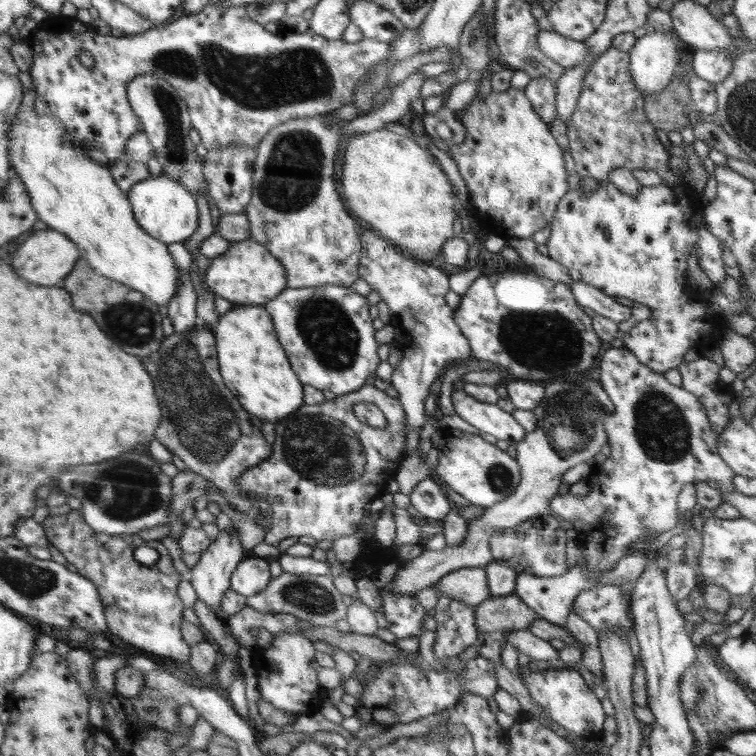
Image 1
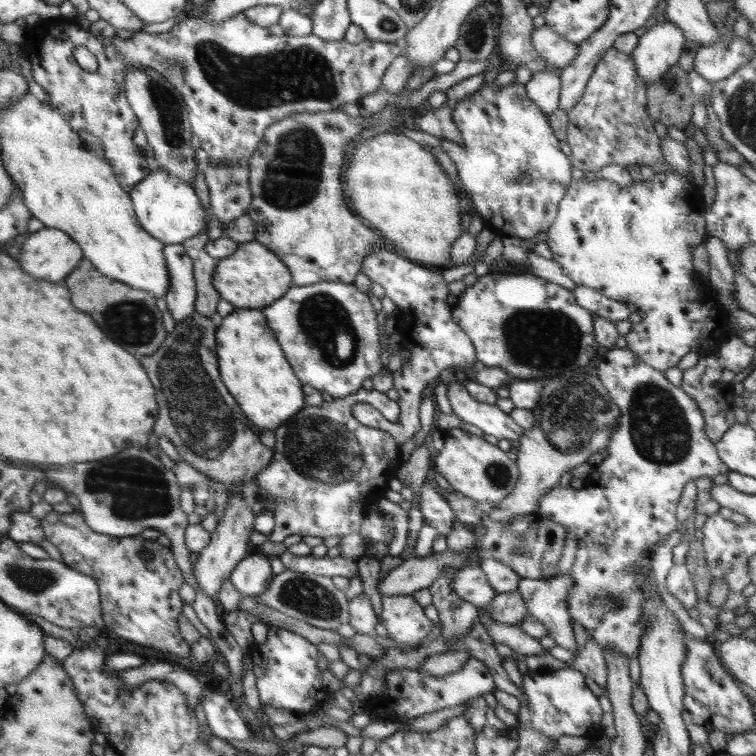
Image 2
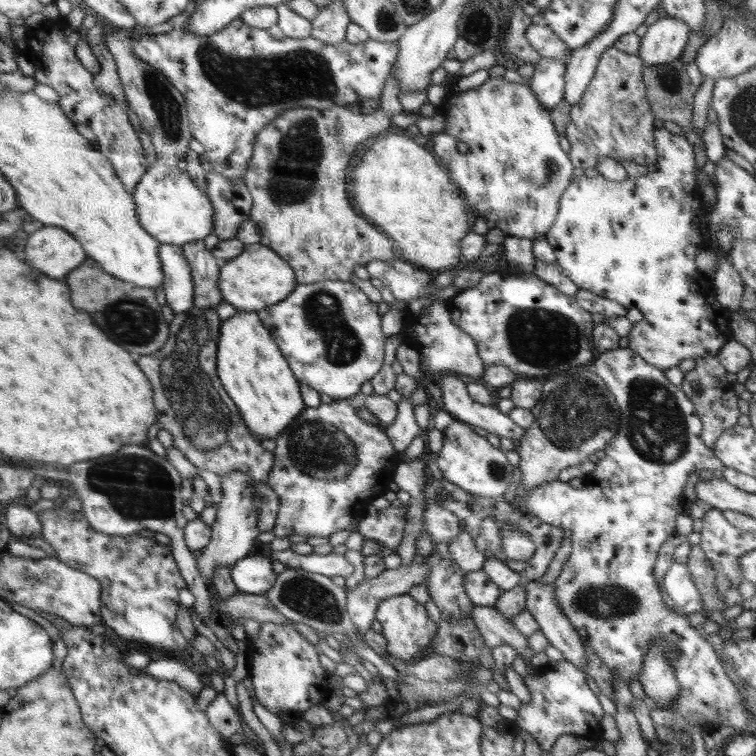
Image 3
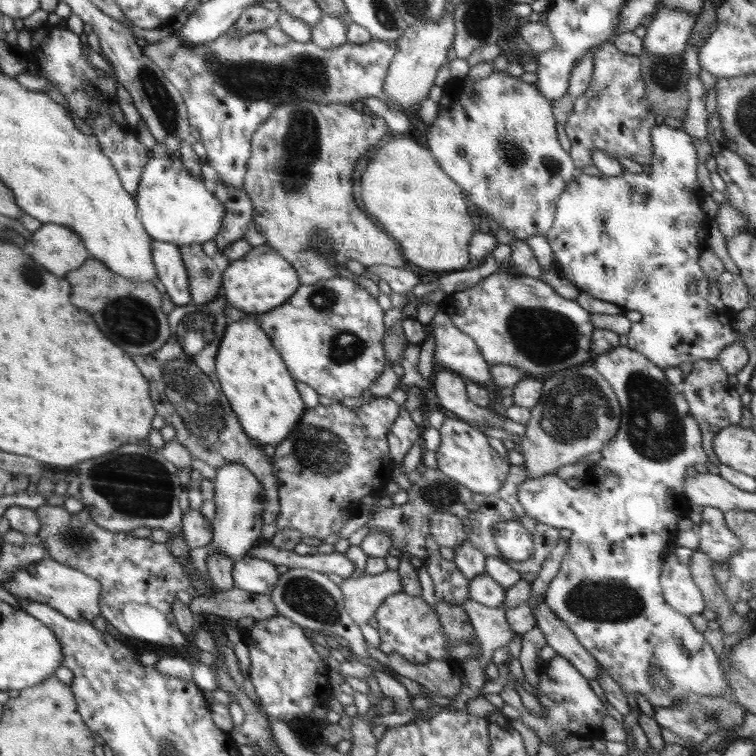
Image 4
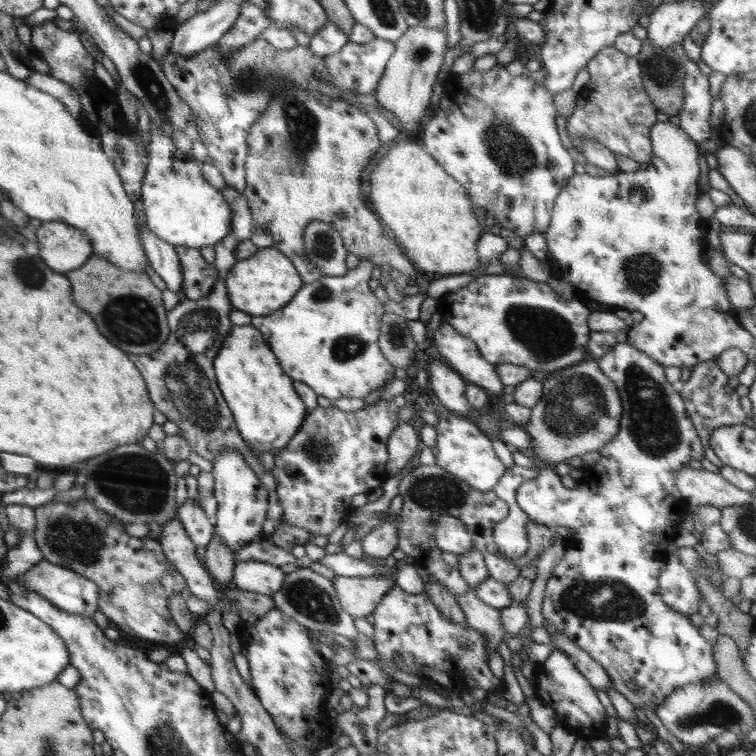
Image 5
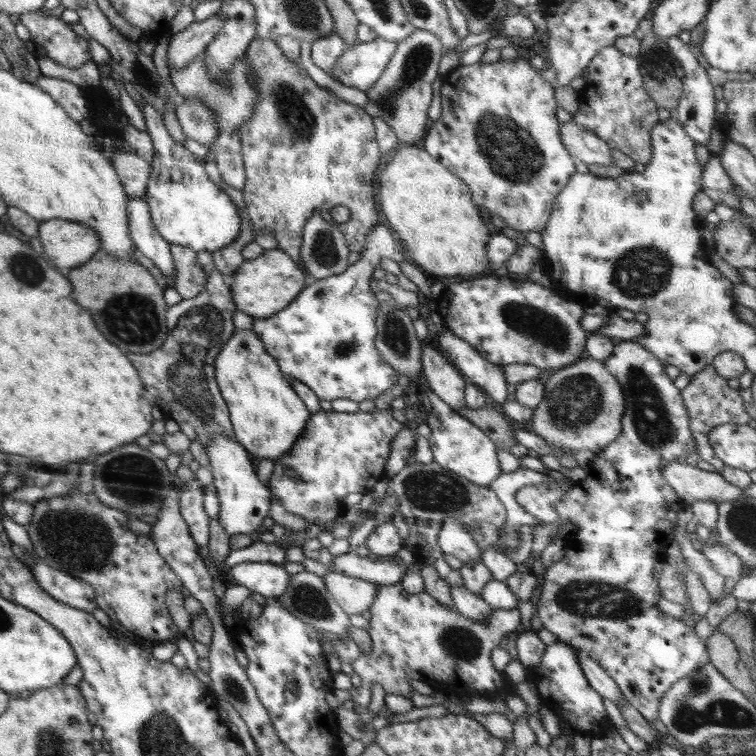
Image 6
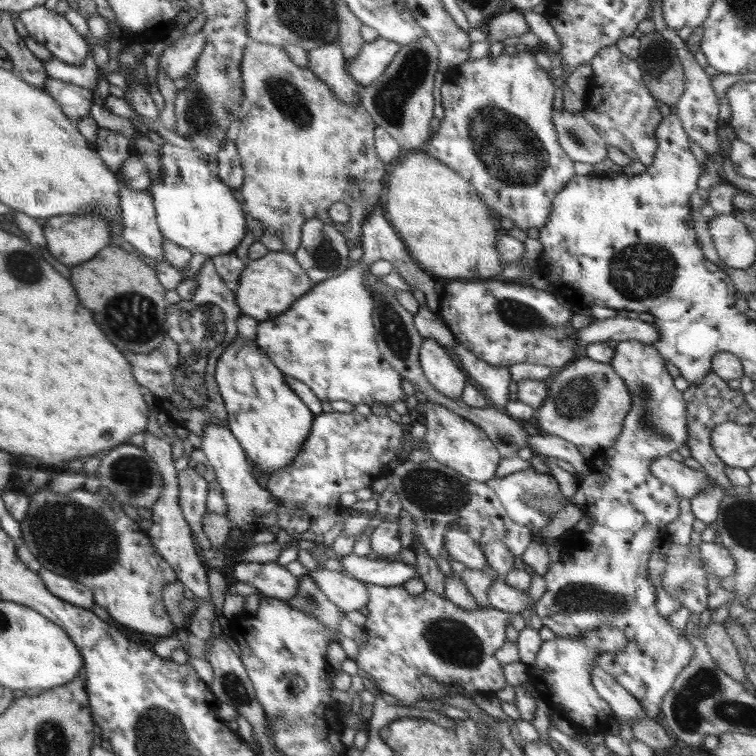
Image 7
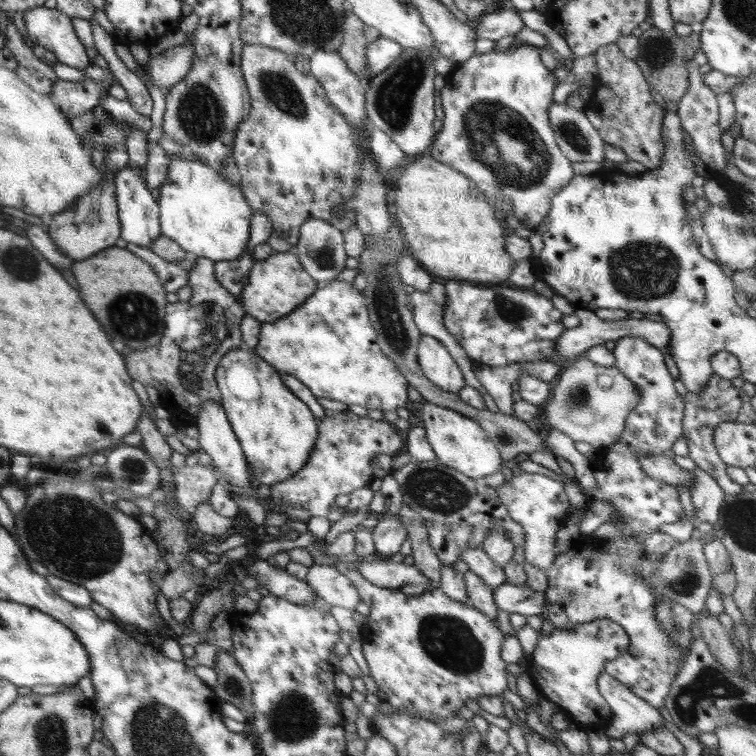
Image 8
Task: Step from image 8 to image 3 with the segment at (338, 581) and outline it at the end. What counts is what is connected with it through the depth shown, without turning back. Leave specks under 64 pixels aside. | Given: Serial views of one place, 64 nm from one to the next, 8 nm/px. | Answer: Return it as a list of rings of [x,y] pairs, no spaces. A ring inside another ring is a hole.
[[[425,561],[423,564],[408,566],[401,565],[399,568],[386,569],[376,578],[362,580],[356,588],[346,593],[346,608],[356,629],[362,634],[372,628],[375,611],[378,605],[386,598],[406,595],[412,586],[422,586],[428,577],[429,567]]]

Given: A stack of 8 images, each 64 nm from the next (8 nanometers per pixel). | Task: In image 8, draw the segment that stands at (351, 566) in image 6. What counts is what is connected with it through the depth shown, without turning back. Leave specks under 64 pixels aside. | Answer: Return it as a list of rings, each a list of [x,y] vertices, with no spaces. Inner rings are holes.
[[[362,562],[359,566],[353,565],[360,575],[371,584],[386,589],[400,589],[408,584],[418,584],[425,588],[431,584],[431,581],[415,568],[404,562]]]

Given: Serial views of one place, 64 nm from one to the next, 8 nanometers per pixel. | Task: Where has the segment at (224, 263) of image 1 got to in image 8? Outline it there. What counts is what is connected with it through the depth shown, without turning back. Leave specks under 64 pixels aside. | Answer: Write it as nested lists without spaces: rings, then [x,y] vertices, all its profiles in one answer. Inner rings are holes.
[[[290,251],[284,253],[275,252],[272,256],[264,258],[264,260],[255,260],[249,271],[248,282],[244,284],[244,290],[242,290],[243,302],[240,304],[245,314],[250,314],[261,323],[276,322],[279,318],[284,318],[296,311],[298,306],[301,306],[306,298],[310,298],[311,294],[314,294],[320,287],[320,282],[310,277],[302,267],[302,263],[300,263],[296,254]]]

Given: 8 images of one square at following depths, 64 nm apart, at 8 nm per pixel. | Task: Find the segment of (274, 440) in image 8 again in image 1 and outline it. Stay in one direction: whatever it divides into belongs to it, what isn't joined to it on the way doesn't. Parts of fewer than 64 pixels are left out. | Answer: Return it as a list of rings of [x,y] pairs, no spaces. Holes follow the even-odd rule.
[[[234,306],[219,316],[213,333],[220,374],[226,388],[259,424],[277,423],[304,404],[303,384],[292,370],[272,318],[263,306]]]

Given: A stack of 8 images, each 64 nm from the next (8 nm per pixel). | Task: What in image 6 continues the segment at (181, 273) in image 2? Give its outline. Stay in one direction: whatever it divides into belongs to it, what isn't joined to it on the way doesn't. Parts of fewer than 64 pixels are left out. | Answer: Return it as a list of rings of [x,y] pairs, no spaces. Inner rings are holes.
[[[145,196],[135,199],[127,197],[126,206],[128,206],[128,222],[130,222],[128,230],[130,230],[130,238],[132,238],[134,246],[146,258],[153,261],[163,276],[173,276],[174,278],[176,268],[174,268],[174,258],[170,254],[170,243],[162,238],[152,224]]]

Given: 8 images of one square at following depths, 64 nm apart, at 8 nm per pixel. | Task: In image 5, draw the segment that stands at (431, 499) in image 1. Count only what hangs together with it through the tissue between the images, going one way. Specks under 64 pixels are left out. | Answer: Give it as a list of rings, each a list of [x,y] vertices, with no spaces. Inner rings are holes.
[[[442,516],[435,526],[435,544],[443,552],[454,553],[459,557],[474,550],[471,533],[455,517]]]

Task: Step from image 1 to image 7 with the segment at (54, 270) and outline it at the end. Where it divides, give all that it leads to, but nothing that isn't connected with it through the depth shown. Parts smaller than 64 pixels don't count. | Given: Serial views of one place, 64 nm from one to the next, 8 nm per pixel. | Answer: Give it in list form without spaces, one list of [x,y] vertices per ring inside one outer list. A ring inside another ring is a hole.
[[[86,213],[56,215],[48,219],[42,226],[42,230],[46,237],[48,252],[68,268],[94,258],[97,252],[110,246],[112,242],[112,229],[108,221],[98,213],[89,214],[89,216],[86,216]]]

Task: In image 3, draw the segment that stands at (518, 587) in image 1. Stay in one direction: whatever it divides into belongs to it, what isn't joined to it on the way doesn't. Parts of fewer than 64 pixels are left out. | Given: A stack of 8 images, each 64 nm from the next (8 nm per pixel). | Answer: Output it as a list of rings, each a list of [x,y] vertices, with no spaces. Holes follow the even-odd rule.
[[[523,581],[527,591],[526,607],[533,619],[539,624],[540,630],[544,633],[546,639],[553,648],[556,648],[567,662],[579,669],[587,664],[585,646],[583,646],[580,635],[576,632],[570,620],[564,616],[564,612],[558,608],[554,597],[554,584],[541,585],[538,581]]]

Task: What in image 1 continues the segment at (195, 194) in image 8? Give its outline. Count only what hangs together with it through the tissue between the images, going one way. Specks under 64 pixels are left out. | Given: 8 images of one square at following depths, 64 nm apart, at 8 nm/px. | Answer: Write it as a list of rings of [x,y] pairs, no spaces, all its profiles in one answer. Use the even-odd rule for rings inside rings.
[[[167,175],[146,177],[127,192],[132,214],[140,228],[167,245],[190,238],[198,228],[197,198],[184,185]]]

